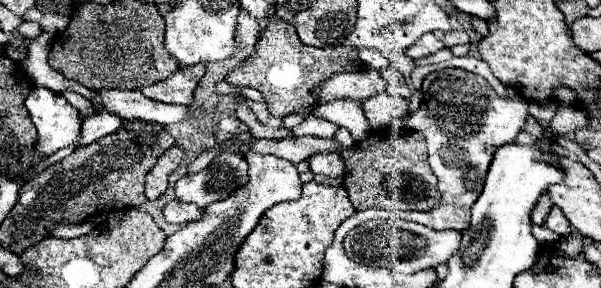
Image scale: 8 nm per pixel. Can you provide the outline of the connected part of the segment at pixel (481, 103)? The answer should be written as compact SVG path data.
M446 68L446 70L428 74L422 84L422 94L424 94L422 108L414 110L414 114L406 116L406 128L418 130L424 134L426 146L428 146L428 162L430 162L430 168L434 170L434 174L438 176L442 200L440 200L440 206L430 212L408 212L408 220L420 222L420 224L426 224L432 228L442 228L442 230L444 228L466 230L470 226L470 208L482 194L484 178L486 178L490 160L494 156L494 148L514 142L516 134L520 132L520 128L524 124L524 118L528 116L528 104L510 100L510 98L508 100L500 98L482 76L460 70L460 68Z

